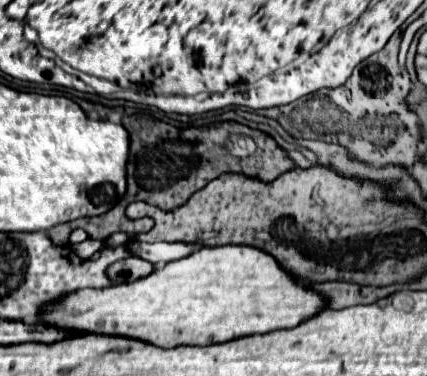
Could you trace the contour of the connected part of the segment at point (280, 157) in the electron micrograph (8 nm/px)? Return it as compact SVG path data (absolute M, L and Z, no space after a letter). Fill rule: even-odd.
M131 114L123 118L123 126L131 136L127 162L127 194L115 208L101 216L77 218L49 228L47 234L51 236L51 240L55 240L55 244L69 244L67 238L75 228L83 228L89 238L95 240L107 240L115 232L127 232L129 236L149 232L153 228L151 218L125 218L125 208L131 202L149 200L149 204L169 212L181 208L199 188L225 172L243 172L247 176L271 182L279 174L295 166L295 162L289 160L287 152L269 134L237 122L221 122L203 128L175 128L163 120L155 120L153 116Z

